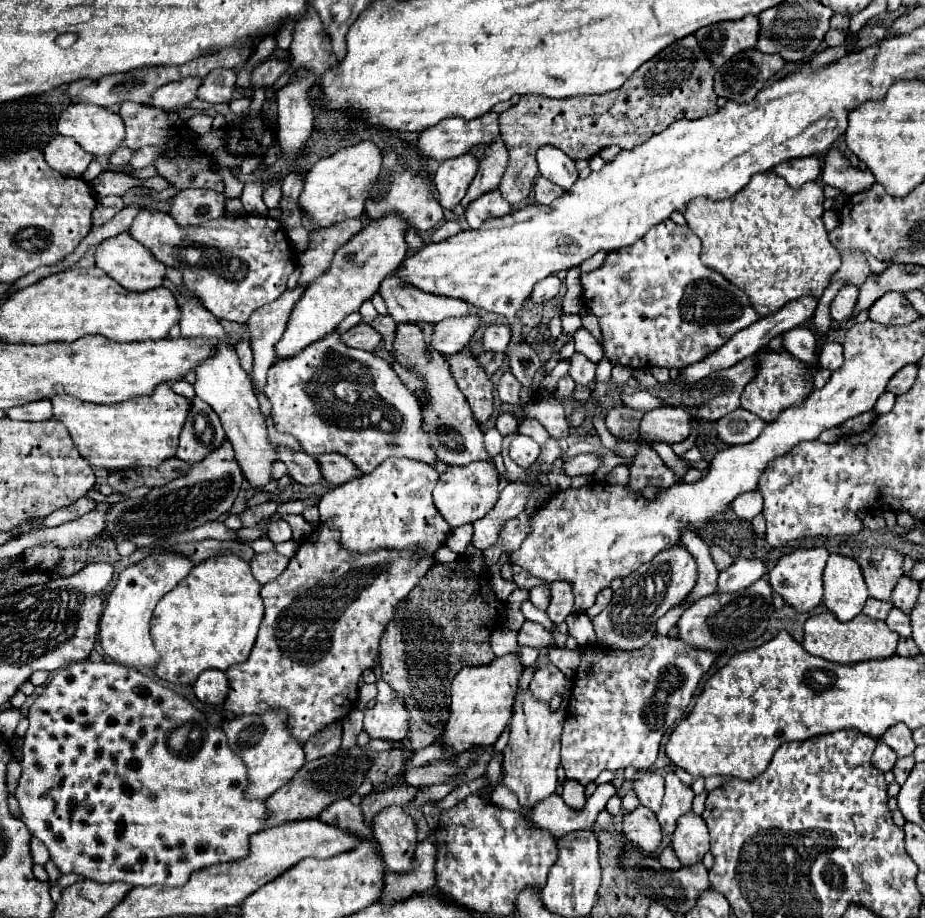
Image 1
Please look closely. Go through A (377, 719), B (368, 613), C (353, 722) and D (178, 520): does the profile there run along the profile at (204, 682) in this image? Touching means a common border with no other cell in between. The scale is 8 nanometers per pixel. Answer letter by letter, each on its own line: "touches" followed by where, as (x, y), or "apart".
A: apart
B: touches (227, 686)
C: apart
D: apart

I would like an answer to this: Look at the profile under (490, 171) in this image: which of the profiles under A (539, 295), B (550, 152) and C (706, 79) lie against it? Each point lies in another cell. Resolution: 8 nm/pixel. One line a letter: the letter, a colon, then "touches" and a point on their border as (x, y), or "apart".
A: apart
B: apart
C: touches (508, 158)

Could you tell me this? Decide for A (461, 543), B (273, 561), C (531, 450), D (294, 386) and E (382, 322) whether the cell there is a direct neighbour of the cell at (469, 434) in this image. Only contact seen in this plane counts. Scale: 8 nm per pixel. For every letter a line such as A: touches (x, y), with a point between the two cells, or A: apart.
A: apart
B: apart
C: apart
D: touches (428, 435)
E: touches (394, 340)

